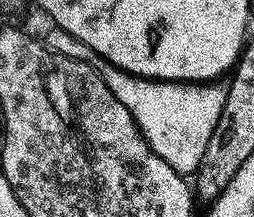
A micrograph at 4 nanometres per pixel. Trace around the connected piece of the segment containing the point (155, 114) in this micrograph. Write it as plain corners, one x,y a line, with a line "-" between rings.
58,28
51,30
47,38
45,37
46,47
55,53
63,54
64,57
92,65
107,82
108,89
115,98
131,111
131,116
135,118
136,124
153,152
159,154
182,176
194,175
201,168
211,138
214,137
223,110
226,109
228,96
226,87
219,84
194,85
140,79
138,76
128,75
117,67
111,66
99,58
89,46
82,44
66,31

